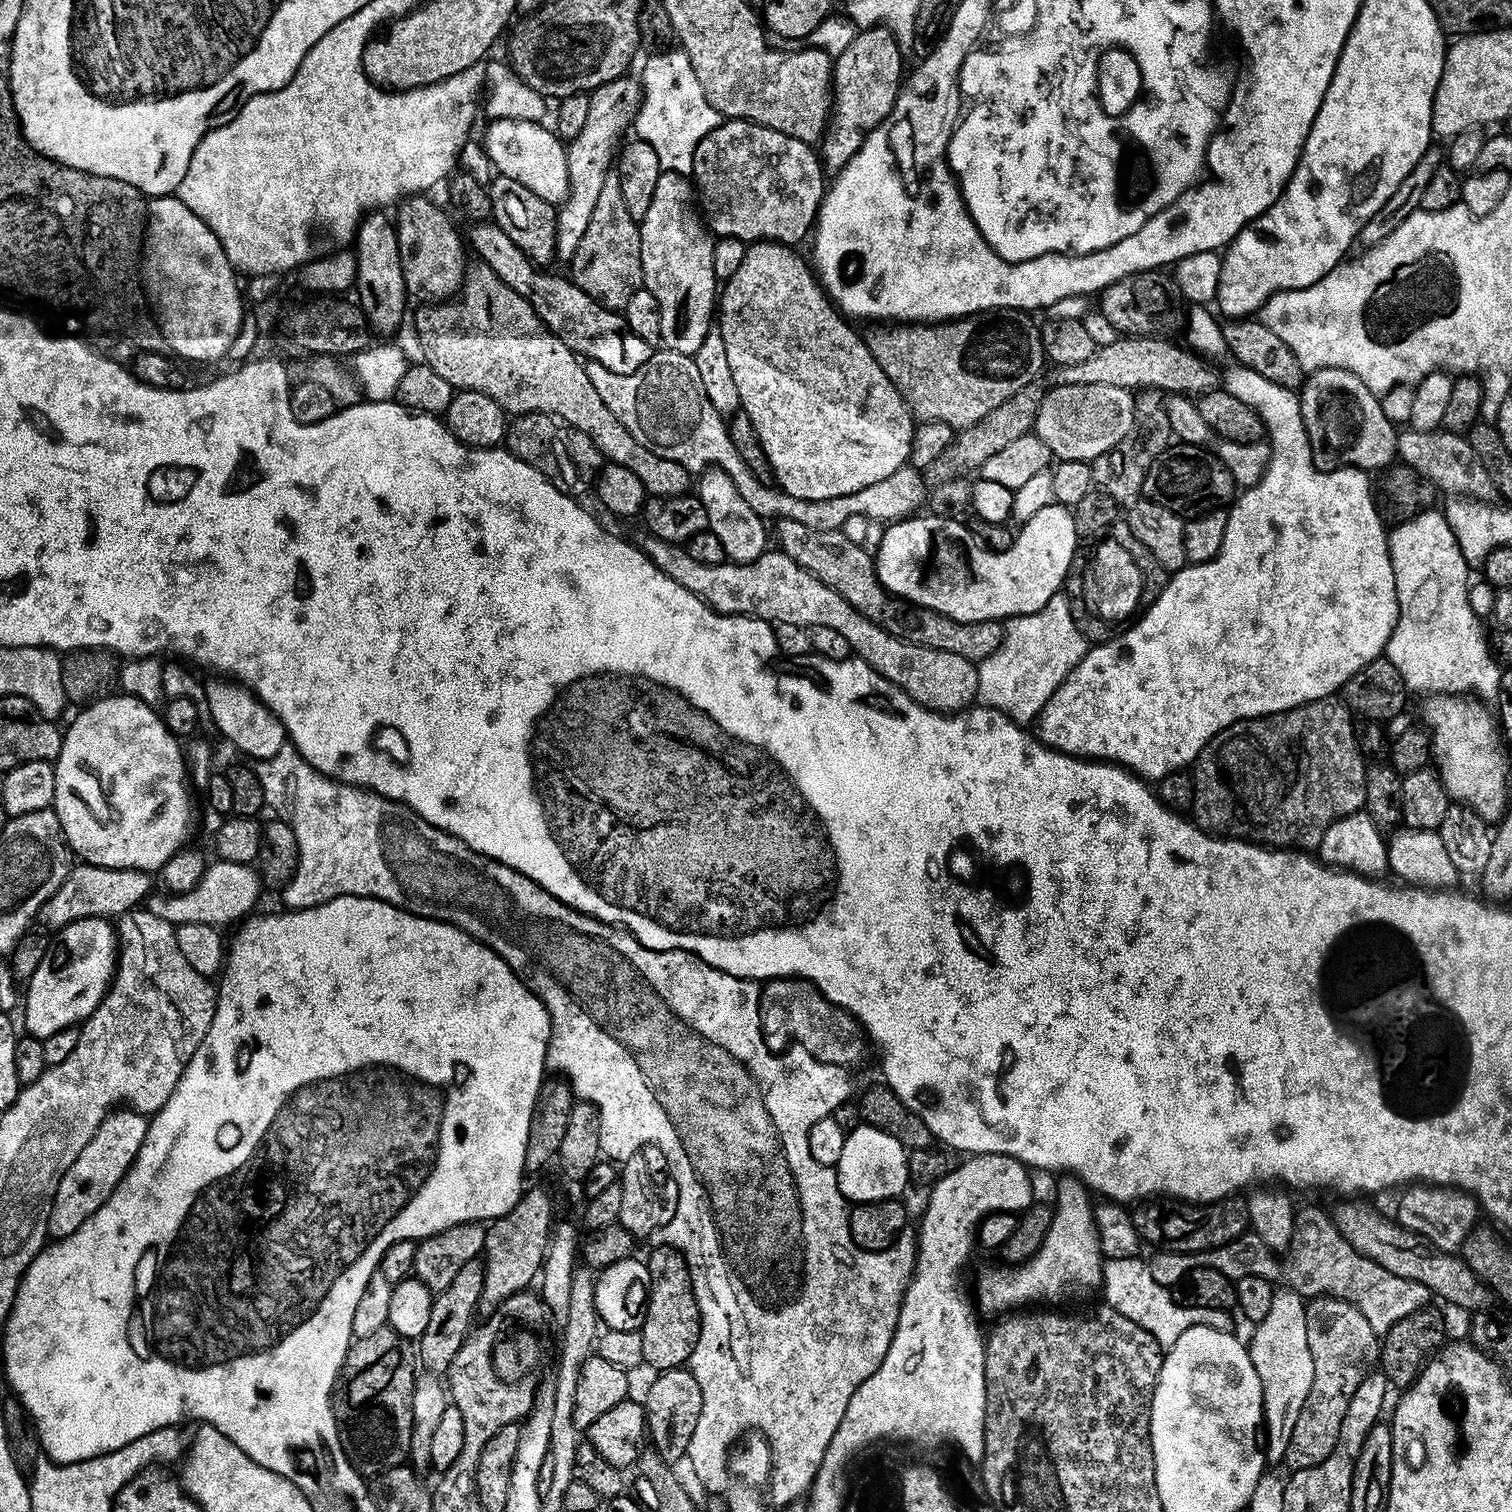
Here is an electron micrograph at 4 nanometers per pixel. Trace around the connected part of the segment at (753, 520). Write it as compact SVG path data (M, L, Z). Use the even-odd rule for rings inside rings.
M709 470L701 475L698 482L698 495L706 507L709 531L718 538L725 557L734 564L752 564L765 555L770 548L770 532L767 523L737 493L734 482L726 473Z

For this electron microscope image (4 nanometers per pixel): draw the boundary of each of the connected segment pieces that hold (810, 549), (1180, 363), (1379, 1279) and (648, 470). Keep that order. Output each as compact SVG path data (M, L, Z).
M779 520L775 521L774 540L778 543L779 551L798 562L802 570L806 570L814 578L818 578L830 590L834 590L854 610L858 610L864 617L874 624L880 625L885 632L891 632L899 636L901 640L907 640L909 644L917 644L920 648L933 648L943 652L953 652L958 658L969 660L971 664L981 665L984 660L994 654L998 654L1003 646L1005 625L999 620L990 622L978 622L977 624L956 624L947 620L945 616L939 616L937 612L925 612L923 610L908 610L903 616L897 605L893 603L887 592L880 585L876 577L876 565L874 556L867 547L848 540L843 531L834 533L814 533L799 525L798 522Z
M1120 338L1114 345L1097 348L1094 358L1082 362L1082 366L1059 369L1059 383L1064 386L1089 384L1129 390L1157 388L1163 394L1179 394L1189 398L1199 398L1221 387L1222 376L1220 378L1207 364L1209 361L1203 355L1172 343L1176 342L1168 338Z
M1301 1211L1297 1215L1294 1238L1286 1259L1286 1284L1293 1292L1305 1298L1334 1296L1338 1300L1347 1300L1363 1314L1366 1322L1370 1322L1370 1330L1381 1338L1394 1330L1398 1322L1429 1307L1430 1293L1426 1286L1398 1278L1398 1274L1390 1274L1390 1270L1378 1266L1378 1262L1358 1254L1358 1250L1354 1250L1354 1246L1342 1238L1335 1223L1320 1212Z
M476 262L473 268L471 265L467 269L462 287L455 298L417 308L420 309L416 312L416 332L420 335L420 348L424 351L423 363L431 367L439 377L446 378L452 388L486 394L486 398L494 398L494 402L498 402L505 413L516 418L533 416L537 412L543 416L555 416L561 424L577 428L592 439L607 463L626 466L626 470L631 470L642 481L642 486L646 486L649 497L674 498L689 495L691 488L688 487L691 484L693 487L694 476L678 462L663 460L634 440L626 426L599 398L598 390L594 390L594 382L590 382L590 374L581 357L572 352L566 342L554 336L540 321L530 302L514 294L514 290L510 290L510 286L506 286L506 282L502 282L502 278L498 278L490 266Z

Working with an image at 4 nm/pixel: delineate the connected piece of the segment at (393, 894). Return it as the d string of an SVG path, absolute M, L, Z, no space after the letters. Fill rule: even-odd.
M285 746L285 748L280 750L274 758L265 761L261 767L259 778L263 784L264 803L267 806L267 809L270 812L272 810L275 813L273 815L279 819L279 821L286 823L292 828L294 834L297 836L297 846L300 851L300 859L296 874L282 892L285 904L283 907L285 909L301 912L307 908L317 908L326 902L337 900L343 896L368 896L372 900L381 900L387 904L393 904L395 908L400 908L404 912L408 912L411 916L421 916L427 920L441 920L444 924L452 924L455 928L460 928L466 934L470 934L475 940L481 940L487 948L494 950L508 963L510 970L514 970L514 974L517 978L546 1006L546 1010L552 1019L552 1041L548 1047L548 1068L551 1069L551 1071L556 1071L553 1073L559 1074L571 1085L577 1101L585 1104L592 1104L599 1110L601 1116L601 1153L603 1153L609 1161L626 1162L633 1154L635 1154L635 1152L651 1146L660 1149L660 1155L668 1161L668 1168L676 1168L676 1172L672 1175L672 1178L676 1181L676 1185L680 1191L680 1197L678 1198L678 1214L674 1218L674 1222L670 1222L672 1228L663 1228L663 1230L659 1232L658 1240L661 1245L677 1248L677 1250L686 1258L688 1269L692 1275L692 1285L696 1291L698 1306L700 1307L700 1341L692 1355L690 1370L694 1374L694 1378L698 1378L698 1386L702 1386L702 1402L704 1405L702 1406L702 1418L698 1418L698 1430L694 1430L694 1442L690 1442L690 1450L688 1451L687 1456L694 1462L695 1472L698 1474L699 1481L702 1482L702 1485L708 1491L709 1497L723 1497L725 1493L728 1492L730 1485L730 1468L728 1472L727 1466L724 1465L724 1459L727 1458L728 1451L733 1451L734 1445L746 1431L749 1429L756 1429L767 1436L769 1446L772 1449L770 1492L772 1488L773 1506L776 1507L776 1510L782 1510L786 1506L790 1506L796 1501L799 1501L802 1497L805 1497L811 1491L812 1485L816 1482L816 1475L820 1472L822 1462L826 1458L826 1450L830 1446L830 1442L834 1442L834 1434L838 1434L838 1426L842 1426L842 1418L846 1418L846 1410L850 1406L850 1398L854 1398L854 1394L862 1386L862 1382L866 1382L866 1378L870 1378L878 1370L878 1366L882 1366L882 1362L886 1358L886 1354L894 1342L894 1334L896 1333L896 1327L900 1321L900 1307L904 1301L904 1295L906 1294L908 1285L912 1282L912 1274L916 1268L916 1250L918 1244L914 1239L913 1233L911 1236L911 1231L906 1230L898 1237L896 1242L898 1243L899 1248L891 1248L895 1250L896 1256L890 1255L889 1251L863 1252L862 1249L857 1248L855 1242L852 1240L852 1235L850 1234L850 1222L848 1221L850 1204L849 1201L844 1199L844 1195L840 1189L840 1183L836 1177L836 1169L820 1165L814 1160L814 1155L811 1154L810 1136L814 1126L816 1126L818 1122L822 1122L823 1119L835 1114L838 1110L838 1106L849 1103L849 1101L853 1099L852 1076L848 1073L851 1071L843 1064L823 1064L821 1060L815 1060L805 1048L799 1046L793 1047L794 1050L789 1056L780 1056L784 1054L777 1054L773 1049L769 1048L764 1029L760 1027L760 994L762 988L757 981L739 980L738 978L734 978L730 974L718 971L715 966L701 960L700 957L689 956L686 952L655 952L649 948L643 948L630 933L610 924L602 924L599 920L592 919L591 916L583 916L580 912L576 912L574 909L566 907L561 900L554 898L549 892L543 892L543 890L541 890L541 888L530 878L518 874L513 868L507 868L506 865L500 864L496 860L485 860L484 857L479 856L474 850L467 848L461 840L455 840L450 834L446 834L442 830L430 826L427 822L421 820L415 812L411 812L410 809L404 807L404 805L397 804L393 800L385 800L383 796L378 796L373 792L365 792L361 788L350 788L346 784L337 784L335 780L329 780L328 777L323 776L321 772L314 771L314 769L300 757L300 753L291 746ZM676 1136L684 1136L684 1144L688 1144L688 1152L692 1152L692 1160L696 1160L696 1168L700 1168L700 1176L692 1176L692 1174L690 1174L688 1160L684 1158L682 1148L680 1148Z

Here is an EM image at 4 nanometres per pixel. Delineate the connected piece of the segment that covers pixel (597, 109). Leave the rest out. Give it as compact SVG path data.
M625 78L622 80L615 80L610 82L606 86L602 86L597 92L591 93L592 101L590 102L590 119L587 120L586 126L582 130L582 134L578 134L578 138L574 138L566 148L566 195L559 205L558 215L556 218L556 253L557 259L564 261L564 264L571 263L573 257L576 256L578 246L582 244L582 238L586 238L586 230L590 230L590 218L594 218L594 206L598 206L598 197L602 194L602 186L605 185L605 180L610 174L611 164L614 164L614 155L616 149L614 146L616 144L616 138L624 131L631 129L635 125L636 117L640 115L640 106L644 103L644 89L642 87L641 81L639 79L632 80L633 78Z

